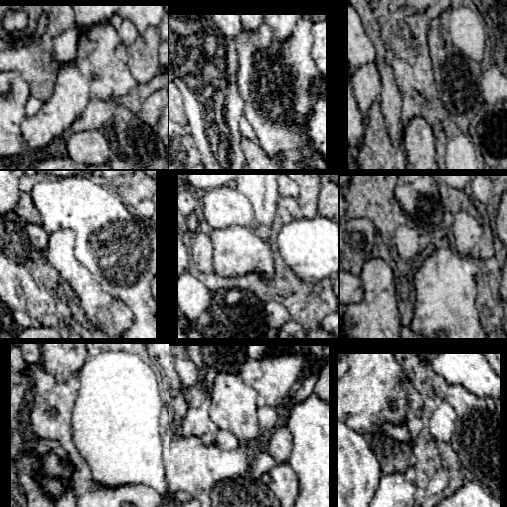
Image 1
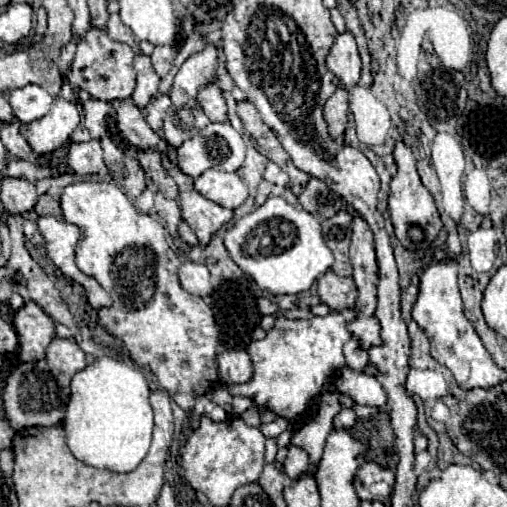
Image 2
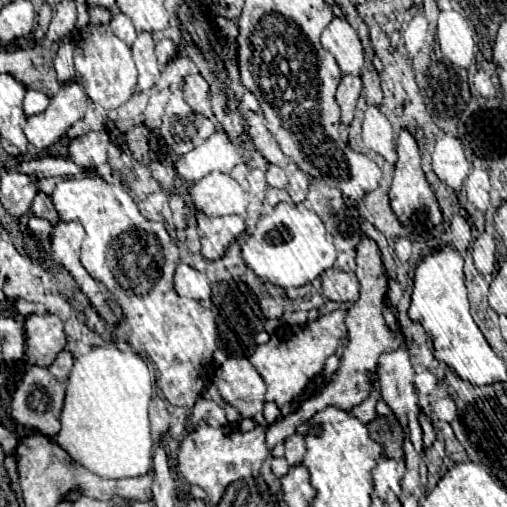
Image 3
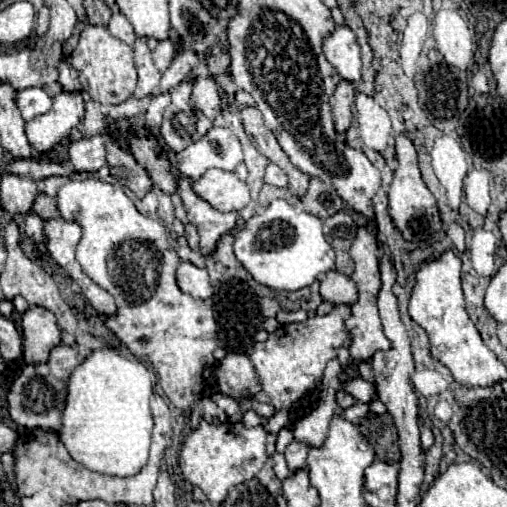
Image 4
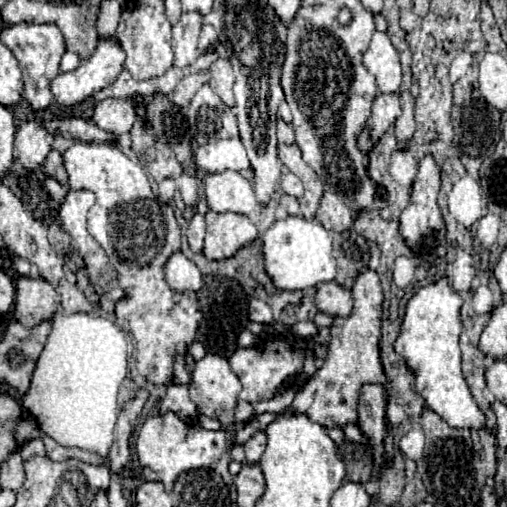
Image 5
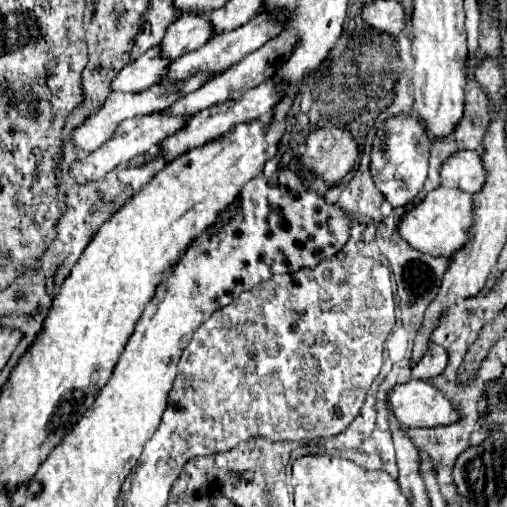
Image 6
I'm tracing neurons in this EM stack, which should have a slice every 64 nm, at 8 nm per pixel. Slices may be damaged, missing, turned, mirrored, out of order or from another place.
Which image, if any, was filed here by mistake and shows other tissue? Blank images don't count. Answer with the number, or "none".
6

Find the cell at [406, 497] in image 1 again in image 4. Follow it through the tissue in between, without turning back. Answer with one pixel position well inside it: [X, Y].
[381, 478]

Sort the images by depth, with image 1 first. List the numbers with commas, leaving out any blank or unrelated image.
1, 5, 3, 4, 2

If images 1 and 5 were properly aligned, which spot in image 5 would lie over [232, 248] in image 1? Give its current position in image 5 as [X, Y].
[226, 237]

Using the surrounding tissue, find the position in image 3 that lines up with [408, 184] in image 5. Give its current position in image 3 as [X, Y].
[391, 155]

